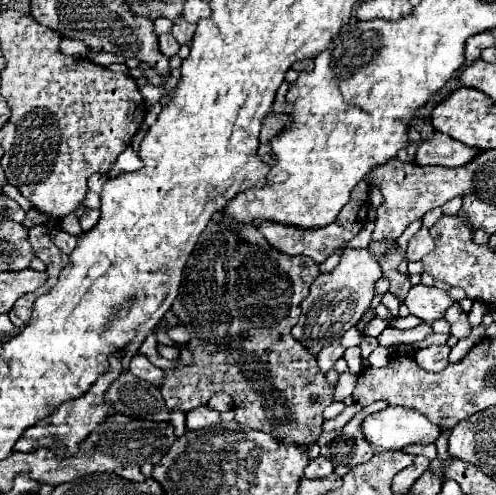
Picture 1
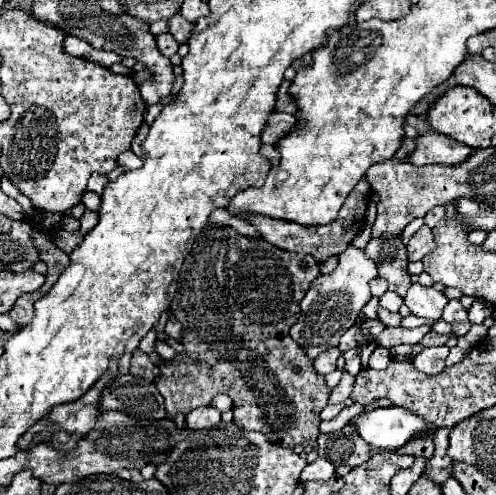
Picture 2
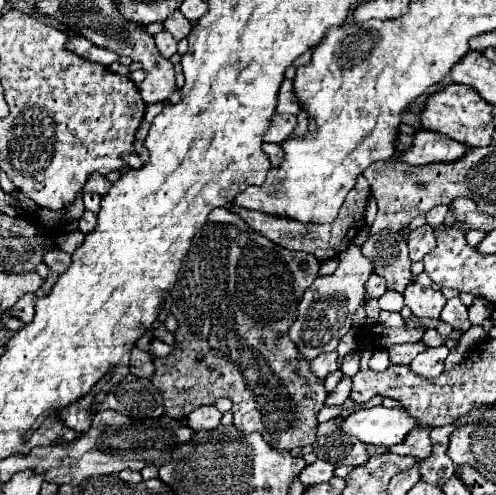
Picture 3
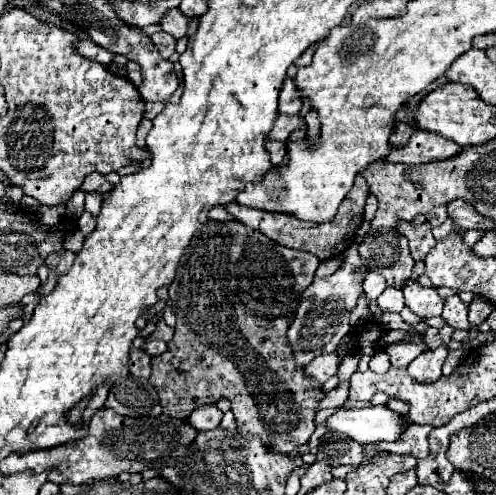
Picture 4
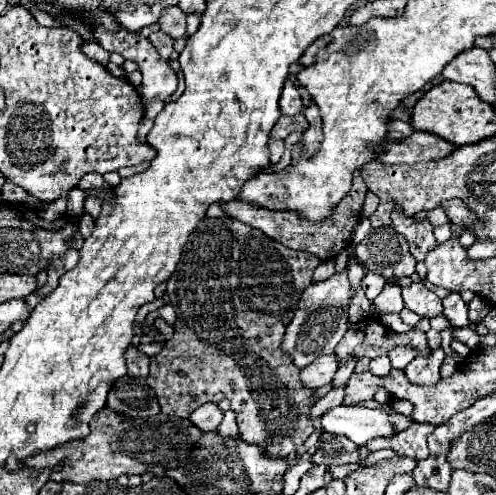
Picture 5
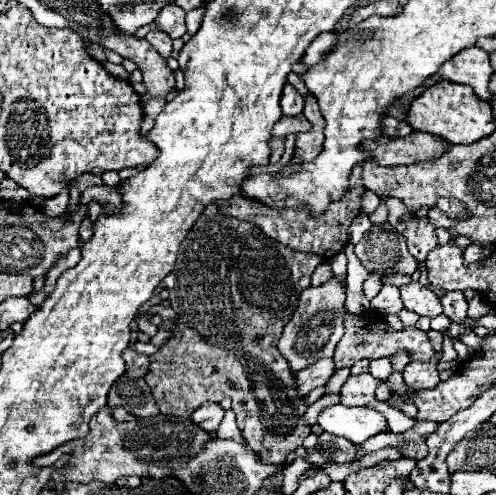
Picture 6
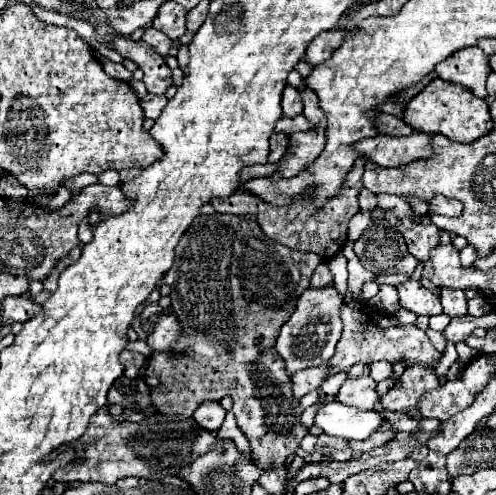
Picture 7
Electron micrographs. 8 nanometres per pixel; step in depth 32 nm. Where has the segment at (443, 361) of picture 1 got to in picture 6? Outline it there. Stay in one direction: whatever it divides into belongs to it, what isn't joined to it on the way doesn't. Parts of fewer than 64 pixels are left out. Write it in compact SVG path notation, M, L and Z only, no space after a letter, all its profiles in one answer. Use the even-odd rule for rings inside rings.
M442 352L436 354L436 360L412 360L404 368L404 380L408 386L414 386L416 390L420 388L434 388L440 378L438 378L438 362L442 360Z

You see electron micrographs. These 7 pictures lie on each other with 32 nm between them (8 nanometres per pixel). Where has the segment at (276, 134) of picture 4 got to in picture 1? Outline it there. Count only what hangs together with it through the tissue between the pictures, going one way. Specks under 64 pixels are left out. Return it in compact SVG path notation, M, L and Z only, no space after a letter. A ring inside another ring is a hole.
M268 114L264 118L264 124L262 124L262 132L260 132L260 142L262 144L268 144L272 136L276 136L276 132L280 132L284 128L284 124L288 122L286 114Z

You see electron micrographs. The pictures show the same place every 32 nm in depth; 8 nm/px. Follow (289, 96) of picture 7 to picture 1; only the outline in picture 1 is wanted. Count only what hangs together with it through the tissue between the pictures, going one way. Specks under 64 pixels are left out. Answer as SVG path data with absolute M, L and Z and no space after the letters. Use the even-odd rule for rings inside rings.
M284 82L280 88L278 88L278 94L276 94L276 100L274 100L274 106L272 106L272 112L288 112L290 106L286 102L286 92L288 92L290 84Z

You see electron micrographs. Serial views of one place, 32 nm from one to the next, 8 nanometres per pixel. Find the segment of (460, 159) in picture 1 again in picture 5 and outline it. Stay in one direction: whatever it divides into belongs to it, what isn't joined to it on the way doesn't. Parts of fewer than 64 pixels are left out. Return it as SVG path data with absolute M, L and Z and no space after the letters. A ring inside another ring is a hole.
M414 130L412 136L404 142L388 146L384 152L380 152L378 160L382 164L418 164L418 162L430 162L430 160L440 160L452 152L456 144L430 134L430 132L420 132Z

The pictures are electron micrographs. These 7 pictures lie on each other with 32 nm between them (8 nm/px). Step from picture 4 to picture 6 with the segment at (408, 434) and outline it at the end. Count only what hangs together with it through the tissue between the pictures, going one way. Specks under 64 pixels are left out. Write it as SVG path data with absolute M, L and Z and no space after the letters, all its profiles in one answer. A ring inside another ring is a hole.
M416 422L408 432L378 434L378 436L372 436L370 440L366 440L364 444L360 444L356 448L372 452L372 450L380 450L380 448L386 448L386 446L398 446L406 458L422 460L422 458L428 456L426 434L434 432L436 428L438 428L438 424L434 424L434 422Z

